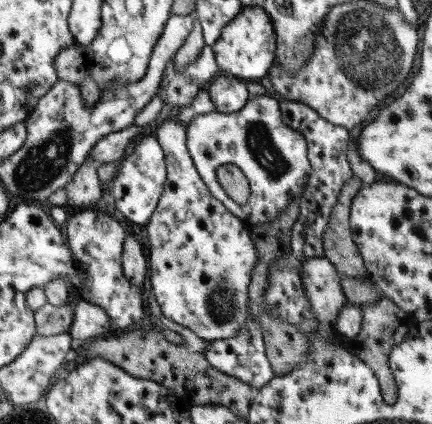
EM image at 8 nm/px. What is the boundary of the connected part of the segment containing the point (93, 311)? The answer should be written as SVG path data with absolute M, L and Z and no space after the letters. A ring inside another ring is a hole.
M79 300L76 302L73 321L67 333L71 335L71 338L77 338L77 340L85 338L88 340L89 337L106 336L110 333L109 327L107 316L99 306Z

